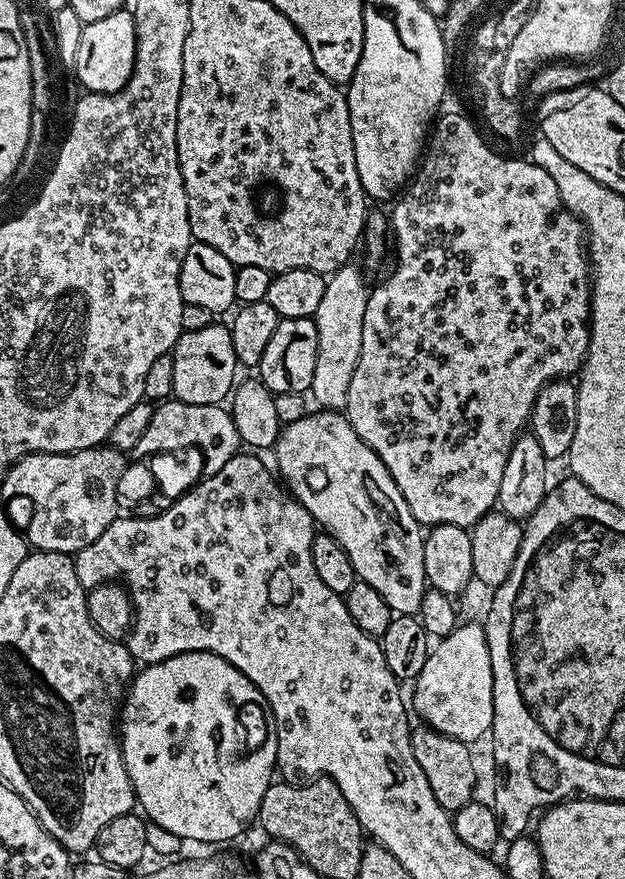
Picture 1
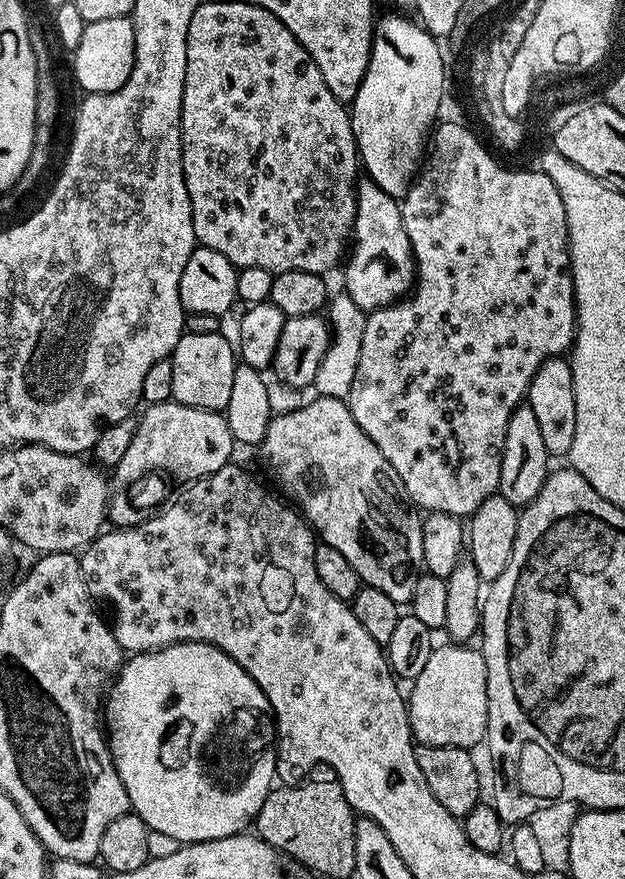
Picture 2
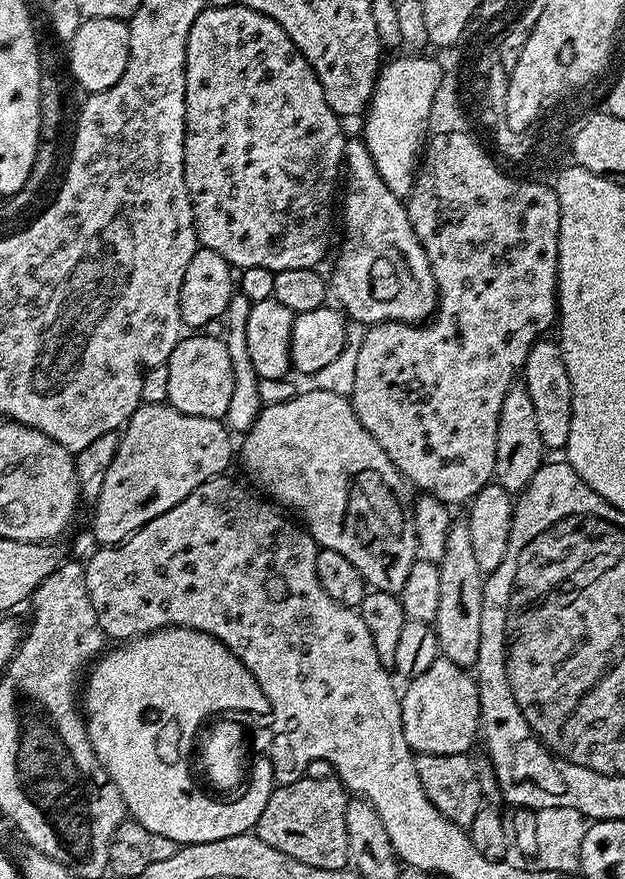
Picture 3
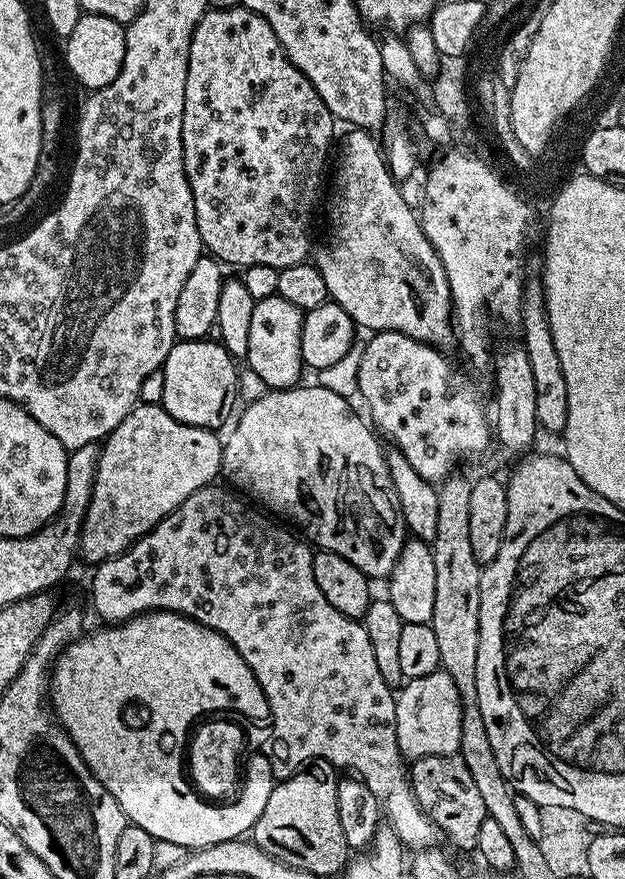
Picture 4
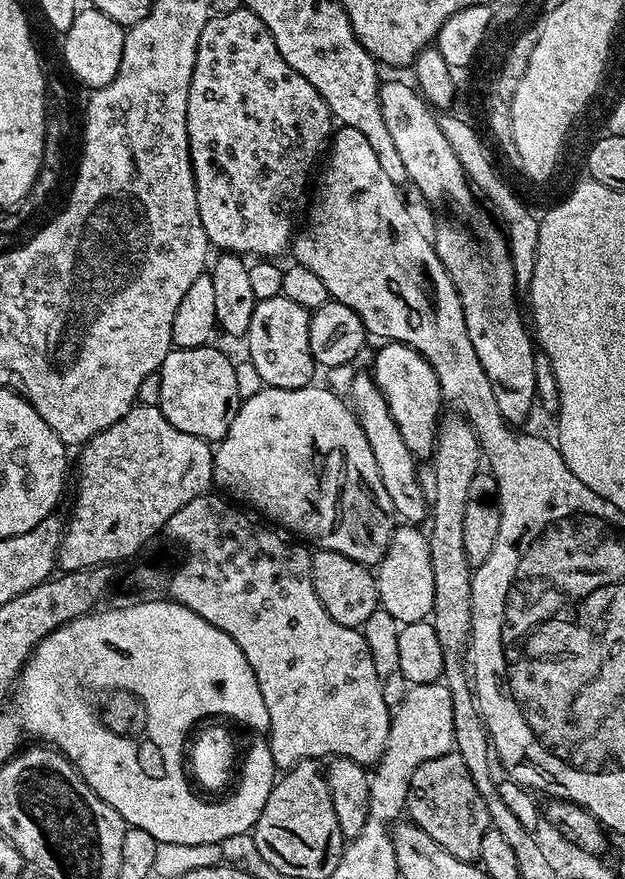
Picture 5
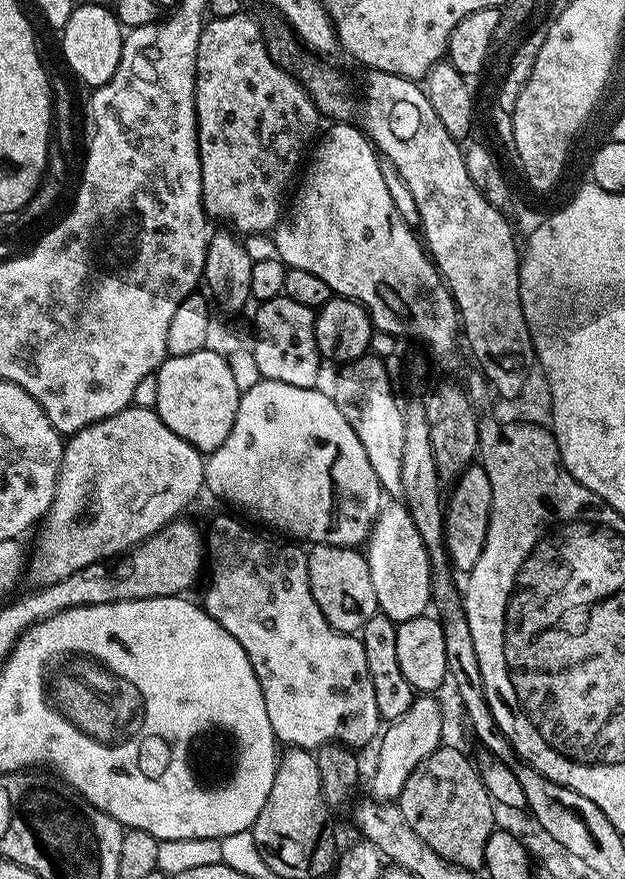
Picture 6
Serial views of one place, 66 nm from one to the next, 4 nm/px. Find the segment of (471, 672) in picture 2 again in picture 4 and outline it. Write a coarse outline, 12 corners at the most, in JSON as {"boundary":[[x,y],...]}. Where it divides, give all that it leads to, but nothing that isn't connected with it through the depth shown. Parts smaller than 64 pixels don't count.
{"boundary":[[444,671],[408,680],[395,704],[400,755],[455,755],[457,687]]}

